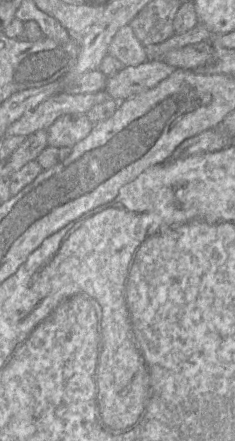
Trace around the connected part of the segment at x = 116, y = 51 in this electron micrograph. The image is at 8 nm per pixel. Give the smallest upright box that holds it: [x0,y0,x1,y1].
[107,25,148,66]

